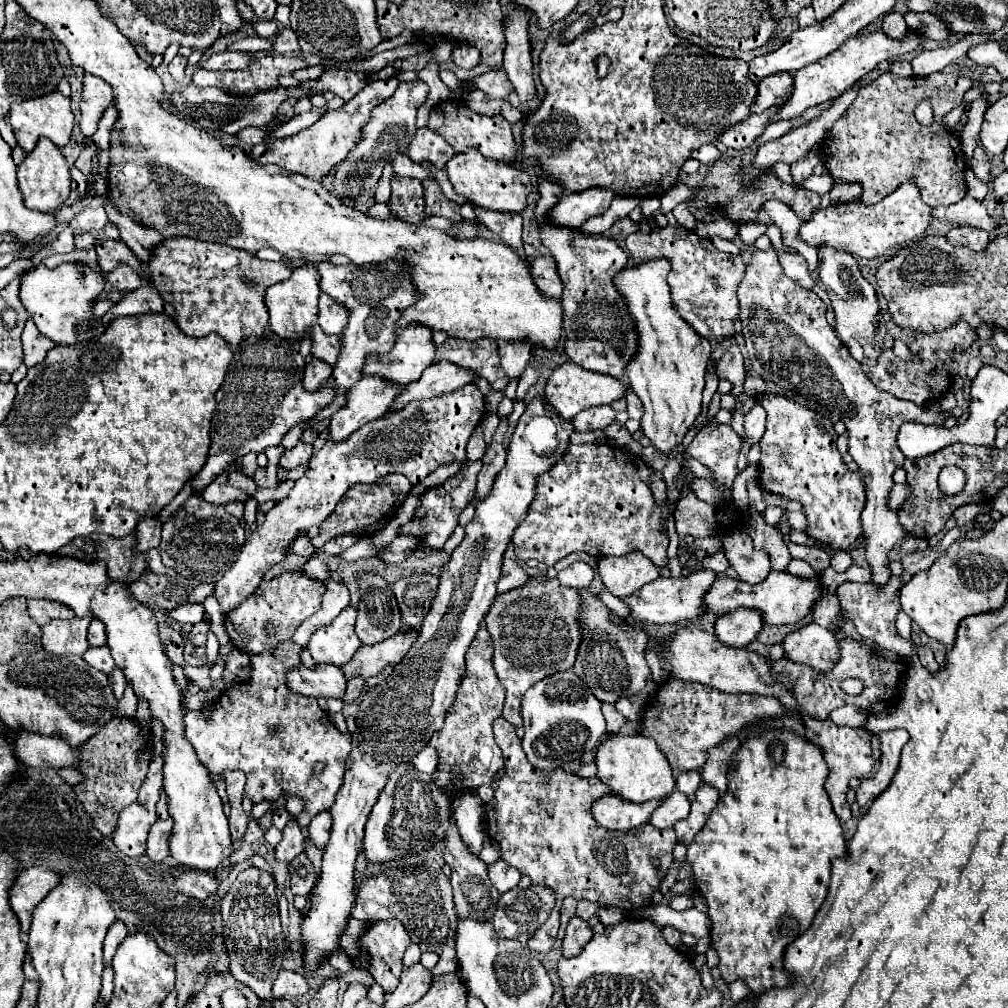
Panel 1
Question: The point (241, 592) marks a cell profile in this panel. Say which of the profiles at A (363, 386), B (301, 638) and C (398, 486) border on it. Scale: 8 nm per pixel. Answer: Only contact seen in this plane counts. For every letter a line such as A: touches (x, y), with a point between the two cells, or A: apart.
A: touches (357, 430)
B: apart
C: touches (349, 490)

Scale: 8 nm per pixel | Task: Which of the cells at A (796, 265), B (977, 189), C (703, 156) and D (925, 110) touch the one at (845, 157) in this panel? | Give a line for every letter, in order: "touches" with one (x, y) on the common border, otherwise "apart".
A: apart
B: touches (964, 180)
C: apart
D: touches (932, 112)

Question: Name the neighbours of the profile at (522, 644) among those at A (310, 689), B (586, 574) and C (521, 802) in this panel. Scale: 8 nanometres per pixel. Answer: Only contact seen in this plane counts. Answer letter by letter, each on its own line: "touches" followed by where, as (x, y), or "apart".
A: apart
B: touches (566, 585)
C: touches (508, 722)

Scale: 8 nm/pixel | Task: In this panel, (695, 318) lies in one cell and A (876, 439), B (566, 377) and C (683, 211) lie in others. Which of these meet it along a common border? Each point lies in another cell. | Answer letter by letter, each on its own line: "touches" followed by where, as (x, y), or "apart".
A: touches (736, 292)
B: apart
C: touches (686, 228)

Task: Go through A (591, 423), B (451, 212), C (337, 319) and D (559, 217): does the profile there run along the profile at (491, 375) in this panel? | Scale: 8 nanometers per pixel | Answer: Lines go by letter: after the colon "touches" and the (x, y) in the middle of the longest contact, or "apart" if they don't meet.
A: apart
B: apart
C: apart
D: apart

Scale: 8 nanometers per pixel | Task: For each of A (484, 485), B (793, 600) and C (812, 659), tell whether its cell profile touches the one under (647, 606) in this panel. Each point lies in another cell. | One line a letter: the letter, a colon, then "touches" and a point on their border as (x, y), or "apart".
A: apart
B: touches (706, 594)
C: apart

